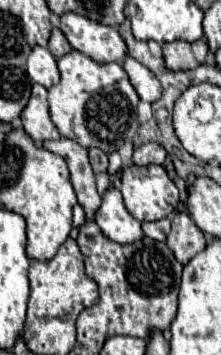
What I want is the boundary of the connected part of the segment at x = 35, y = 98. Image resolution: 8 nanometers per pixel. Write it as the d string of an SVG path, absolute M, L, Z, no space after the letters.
M42 85L32 87L30 101L28 101L26 109L22 111L20 119L22 119L24 131L32 137L32 141L38 147L42 147L44 141L60 139L60 133L48 113L48 89L46 87L42 87Z

